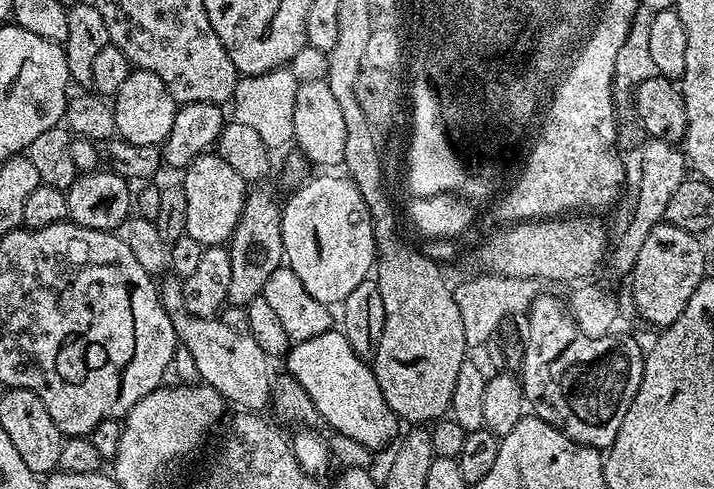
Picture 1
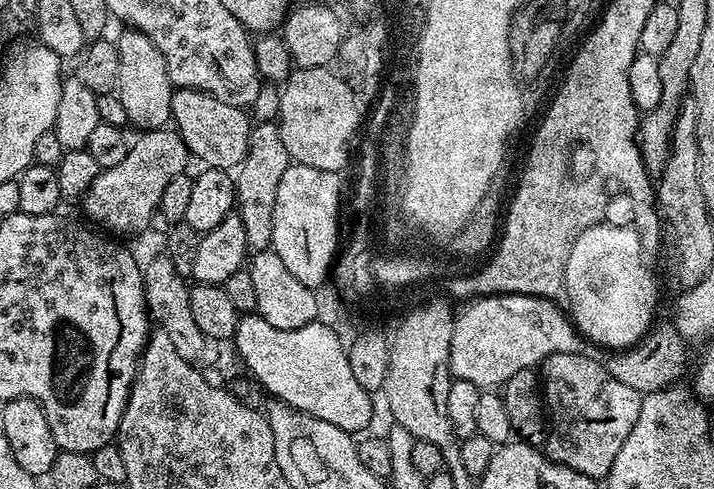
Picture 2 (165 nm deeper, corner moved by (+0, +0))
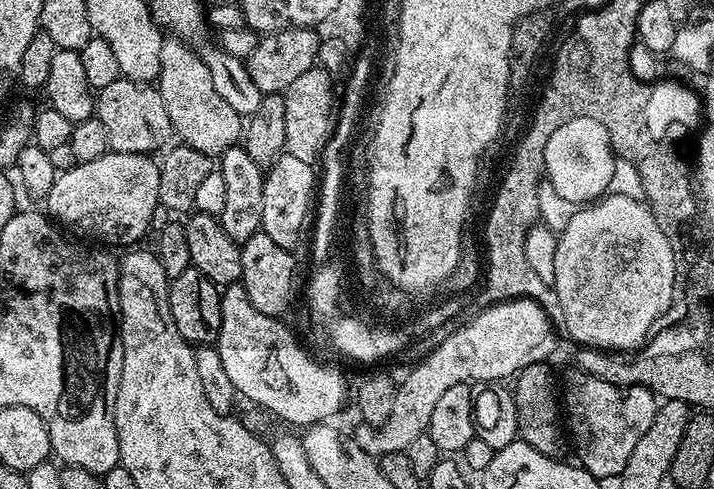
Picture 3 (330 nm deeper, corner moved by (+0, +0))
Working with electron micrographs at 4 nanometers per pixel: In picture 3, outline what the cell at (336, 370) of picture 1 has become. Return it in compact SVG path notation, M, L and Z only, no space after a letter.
M237 282L227 285L221 291L220 305L222 306L222 326L214 347L222 360L222 370L226 370L227 377L236 387L237 393L248 400L253 400L260 408L273 412L280 420L285 420L285 425L323 424L333 419L332 415L344 404L344 399L349 399L350 384L336 368L328 364L319 364L306 349L300 345L300 340L287 328L283 319L262 314L262 310L254 310L250 297L246 295L244 285Z

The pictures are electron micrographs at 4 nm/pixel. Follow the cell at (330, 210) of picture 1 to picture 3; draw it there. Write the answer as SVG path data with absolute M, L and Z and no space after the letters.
M282 155L264 173L262 186L261 229L282 246L282 250L295 253L300 239L310 228L310 217L314 212L314 197L318 192L318 172L313 165L301 162L299 158Z

